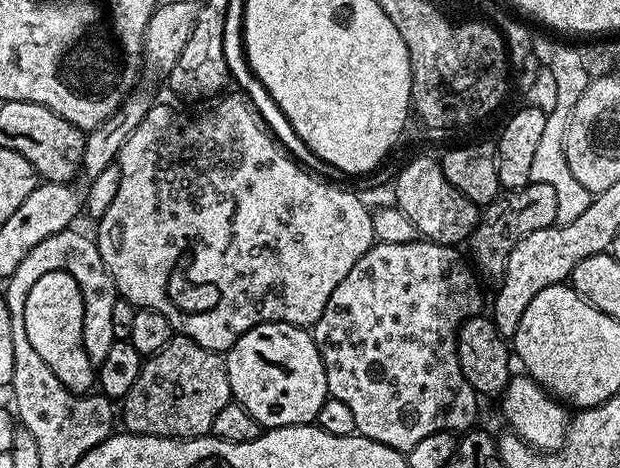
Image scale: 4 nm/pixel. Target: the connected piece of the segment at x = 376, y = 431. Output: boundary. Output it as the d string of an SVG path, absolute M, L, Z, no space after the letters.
M417 240L406 244L376 242L346 272L346 280L330 292L326 308L311 327L326 368L329 395L354 412L356 433L363 438L407 452L426 436L450 430L467 432L477 425L476 389L464 378L456 351L456 334L468 318L485 309L486 298L461 251L454 246Z

